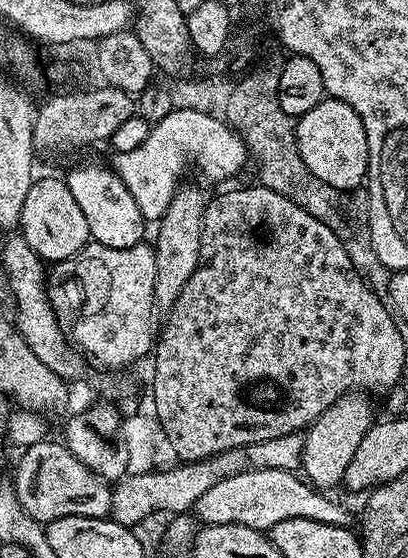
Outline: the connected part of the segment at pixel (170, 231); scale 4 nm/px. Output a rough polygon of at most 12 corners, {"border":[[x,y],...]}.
{"border":[[177,188],[155,225],[154,298],[178,302],[202,250],[210,196]]}

